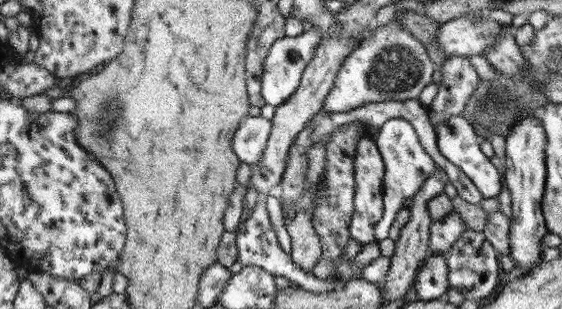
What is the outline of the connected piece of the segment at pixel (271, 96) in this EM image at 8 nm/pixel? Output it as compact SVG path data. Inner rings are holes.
M313 27L313 29L298 35L298 37L278 39L270 46L268 57L264 63L264 77L261 79L261 91L264 94L265 103L277 108L298 89L303 71L315 54L320 42L321 37L318 35L316 27Z

